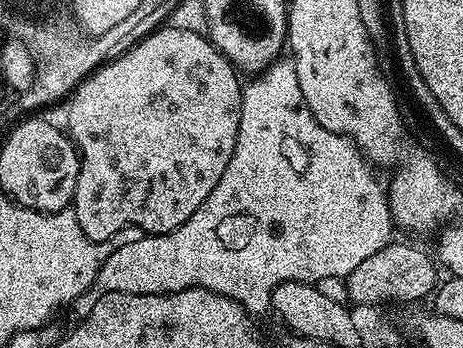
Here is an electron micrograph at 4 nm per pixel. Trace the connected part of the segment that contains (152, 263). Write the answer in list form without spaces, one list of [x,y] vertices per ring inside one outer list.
[[[279,59],[261,74],[245,82],[242,91],[242,110],[240,111],[240,127],[232,159],[228,159],[228,167],[224,167],[224,175],[220,175],[220,183],[212,187],[212,195],[180,227],[167,233],[152,233],[136,239],[136,243],[127,243],[125,247],[115,247],[112,255],[104,259],[104,267],[94,280],[93,292],[127,293],[128,295],[156,295],[157,293],[175,293],[185,289],[207,289],[213,293],[224,295],[228,299],[238,301],[251,315],[267,312],[270,309],[270,296],[280,283],[285,281],[308,281],[311,283],[326,283],[333,277],[345,279],[364,259],[376,255],[380,247],[390,244],[395,236],[396,226],[394,216],[390,214],[390,194],[384,181],[377,177],[375,166],[362,156],[362,150],[350,140],[339,133],[329,133],[324,127],[316,123],[312,111],[308,111],[308,103],[304,99],[304,91],[300,91],[300,79],[294,70],[294,62],[290,59]]]

